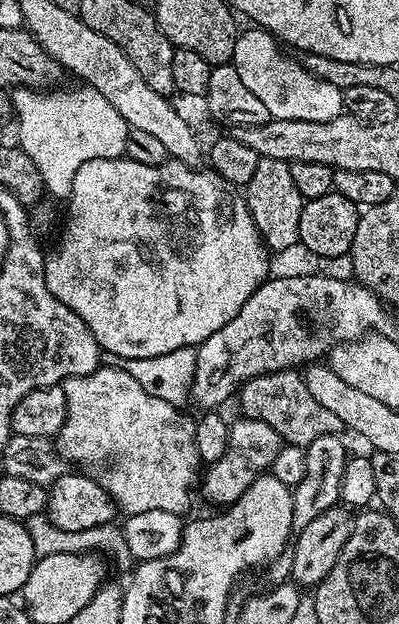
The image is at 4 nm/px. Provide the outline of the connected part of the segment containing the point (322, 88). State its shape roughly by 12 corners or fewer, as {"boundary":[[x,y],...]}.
{"boundary":[[243,30],[232,66],[270,118],[332,121],[343,88]]}

